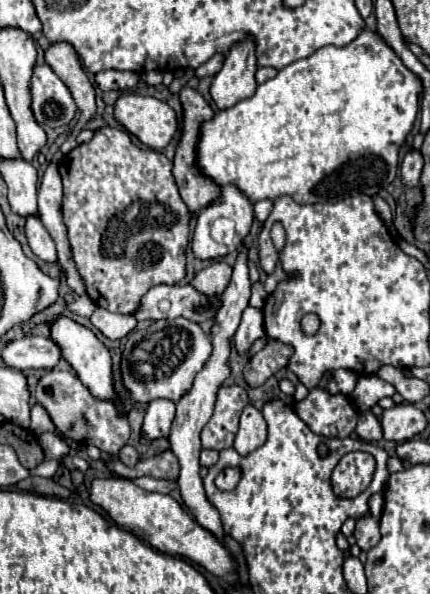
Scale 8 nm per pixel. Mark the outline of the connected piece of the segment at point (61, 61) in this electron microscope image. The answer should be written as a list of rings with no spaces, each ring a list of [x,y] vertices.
[[[66,42],[52,44],[46,50],[46,62],[56,72],[56,76],[68,86],[80,113],[72,132],[60,147],[60,151],[66,155],[77,146],[76,136],[86,126],[88,120],[96,114],[94,86],[90,84],[88,76],[84,74],[82,64],[70,44],[66,44]]]

